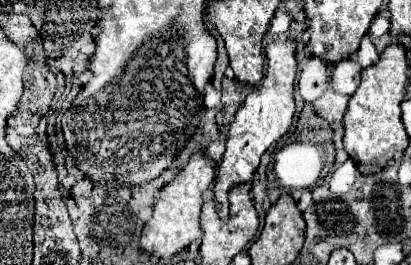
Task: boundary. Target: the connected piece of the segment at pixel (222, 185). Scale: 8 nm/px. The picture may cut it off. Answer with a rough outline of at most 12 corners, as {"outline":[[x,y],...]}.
{"outline":[[296,42],[266,46],[266,74],[232,116],[214,200],[252,180],[294,116]]}

